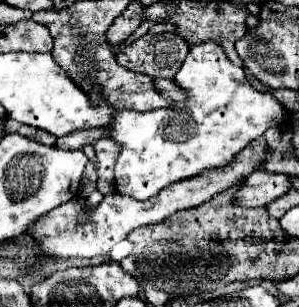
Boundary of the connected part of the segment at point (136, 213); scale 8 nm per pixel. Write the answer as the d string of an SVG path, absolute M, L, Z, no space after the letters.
M255 138L247 148L243 148L227 166L223 168L211 168L211 170L203 170L201 174L193 176L193 178L185 178L181 182L173 182L171 186L167 186L165 190L161 190L161 194L139 202L135 198L129 196L121 196L117 192L107 194L103 198L103 202L95 208L95 212L89 216L87 224L79 226L77 224L77 214L81 212L81 208L85 206L85 198L75 198L73 202L65 202L61 208L47 212L45 216L41 216L39 220L33 222L33 226L25 232L27 236L31 236L35 240L35 244L51 256L57 258L95 258L95 256L103 256L109 254L111 248L121 242L123 238L127 238L129 232L133 232L139 226L147 226L147 224L157 224L161 222L165 216L183 210L183 208L193 208L193 206L201 206L203 202L209 202L209 198L213 198L215 194L229 190L233 184L241 182L243 178L247 178L249 174L253 174L255 170L259 170L265 164L265 158L269 156L269 148L265 146L265 138Z

